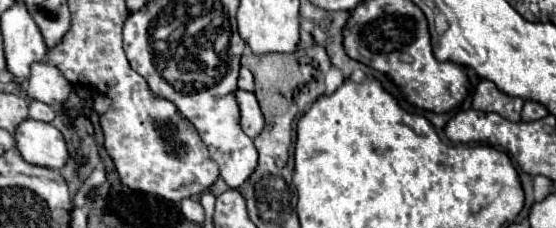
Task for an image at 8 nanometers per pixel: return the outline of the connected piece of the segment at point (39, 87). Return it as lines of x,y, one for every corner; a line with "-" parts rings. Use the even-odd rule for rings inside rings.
47,62
33,64
33,70
27,82
29,98
45,102
55,110
61,110
71,92
73,92
73,86
55,66

